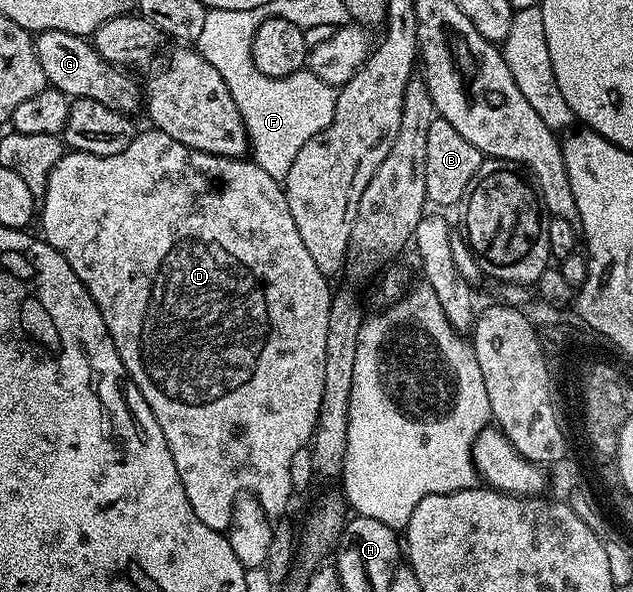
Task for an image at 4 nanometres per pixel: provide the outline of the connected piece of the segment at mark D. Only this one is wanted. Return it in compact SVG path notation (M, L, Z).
M140 131L136 134L133 142L129 142L129 146L125 146L125 150L121 150L121 154L98 156L74 150L64 154L57 162L57 166L53 166L53 174L49 174L45 194L41 197L41 220L43 216L41 236L49 246L53 246L53 250L57 250L61 254L61 258L65 258L65 262L69 262L69 266L73 266L73 274L77 274L77 278L81 278L81 282L85 286L85 290L89 290L93 302L97 302L97 310L101 310L101 318L105 318L105 326L113 338L113 346L117 350L125 370L130 374L137 390L141 390L145 402L149 402L149 406L153 410L153 418L157 418L157 426L161 426L161 434L165 434L165 442L169 442L169 454L173 454L173 466L177 466L177 474L181 474L181 486L185 486L185 498L189 498L189 506L193 506L193 514L197 514L197 518L201 518L201 522L205 522L205 526L226 533L231 527L231 515L234 512L235 500L243 493L255 496L268 517L279 518L286 513L283 511L286 510L287 503L291 500L291 491L293 491L290 480L292 459L296 457L298 451L306 449L310 445L311 438L315 435L317 414L321 410L321 394L325 390L325 333L329 326L329 306L331 305L333 288L327 285L330 284L328 277L324 276L321 270L317 270L317 262L313 262L309 250L305 247L305 242L301 242L301 234L297 234L297 222L293 222L293 214L289 214L287 194L280 181L265 174L265 170L261 170L261 166L257 166L250 159L214 156L208 152L193 150L189 146L177 142L177 138L169 138L169 134L164 132L150 131Z

